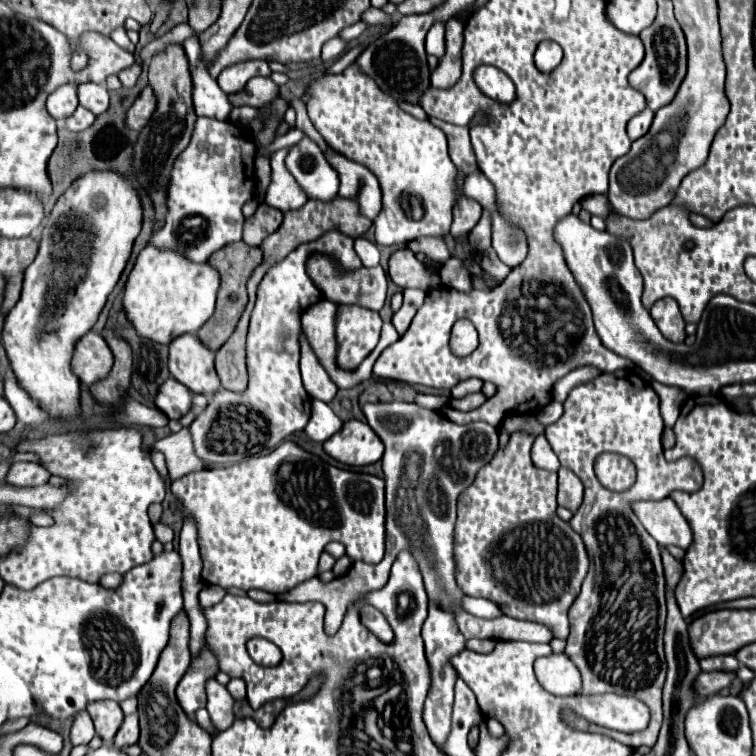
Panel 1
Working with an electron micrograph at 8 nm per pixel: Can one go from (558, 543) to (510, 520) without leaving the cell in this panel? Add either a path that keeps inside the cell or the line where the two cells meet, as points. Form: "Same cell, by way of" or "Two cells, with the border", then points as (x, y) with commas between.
Same cell, by way of (535, 535)

